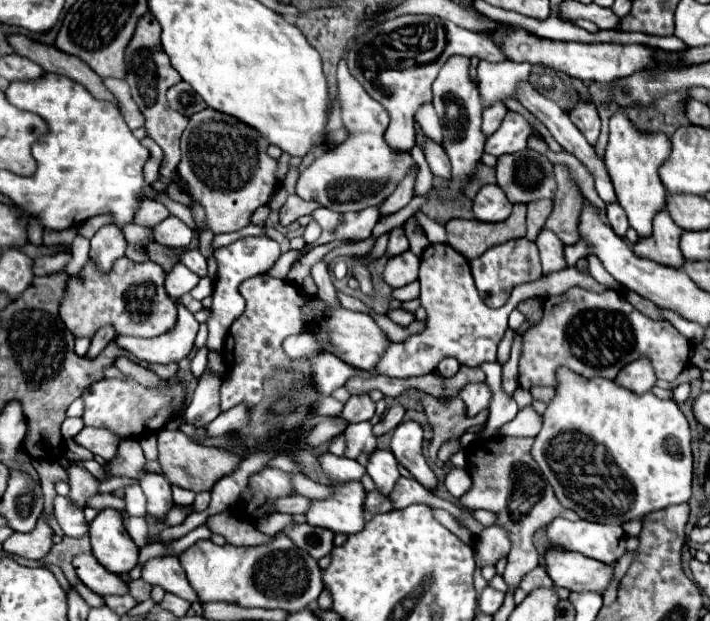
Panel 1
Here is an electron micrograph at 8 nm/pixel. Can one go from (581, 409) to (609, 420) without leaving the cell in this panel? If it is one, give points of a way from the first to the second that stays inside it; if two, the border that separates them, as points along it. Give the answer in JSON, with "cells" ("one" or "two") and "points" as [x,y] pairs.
{"cells":"one","points":[[590,426],[606,429]]}

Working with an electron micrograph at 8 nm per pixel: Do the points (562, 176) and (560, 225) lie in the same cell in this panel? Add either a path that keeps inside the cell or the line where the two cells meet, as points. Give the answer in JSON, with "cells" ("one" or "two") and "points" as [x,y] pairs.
{"cells":"one","points":[[570,201]]}

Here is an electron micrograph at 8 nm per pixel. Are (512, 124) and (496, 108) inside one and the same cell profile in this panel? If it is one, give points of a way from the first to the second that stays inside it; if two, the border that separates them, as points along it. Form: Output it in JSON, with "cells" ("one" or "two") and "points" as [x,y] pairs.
{"cells":"two","points":[[486,138],[489,138],[497,131],[508,111]]}

